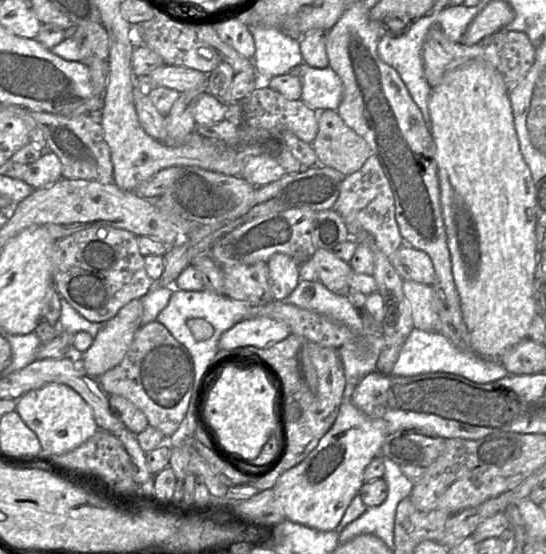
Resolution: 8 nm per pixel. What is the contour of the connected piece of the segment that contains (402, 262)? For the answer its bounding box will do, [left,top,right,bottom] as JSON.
[391,244,435,286]

